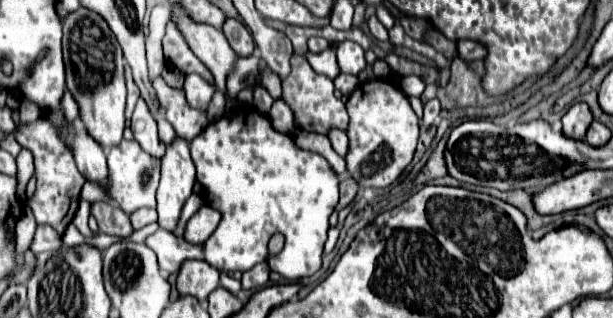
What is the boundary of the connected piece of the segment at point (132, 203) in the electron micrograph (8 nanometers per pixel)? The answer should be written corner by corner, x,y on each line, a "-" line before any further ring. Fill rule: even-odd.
122,140
118,148
110,148
108,152
108,194
126,214
132,214
138,208
156,208
158,180
160,180
160,160
146,154
136,140

